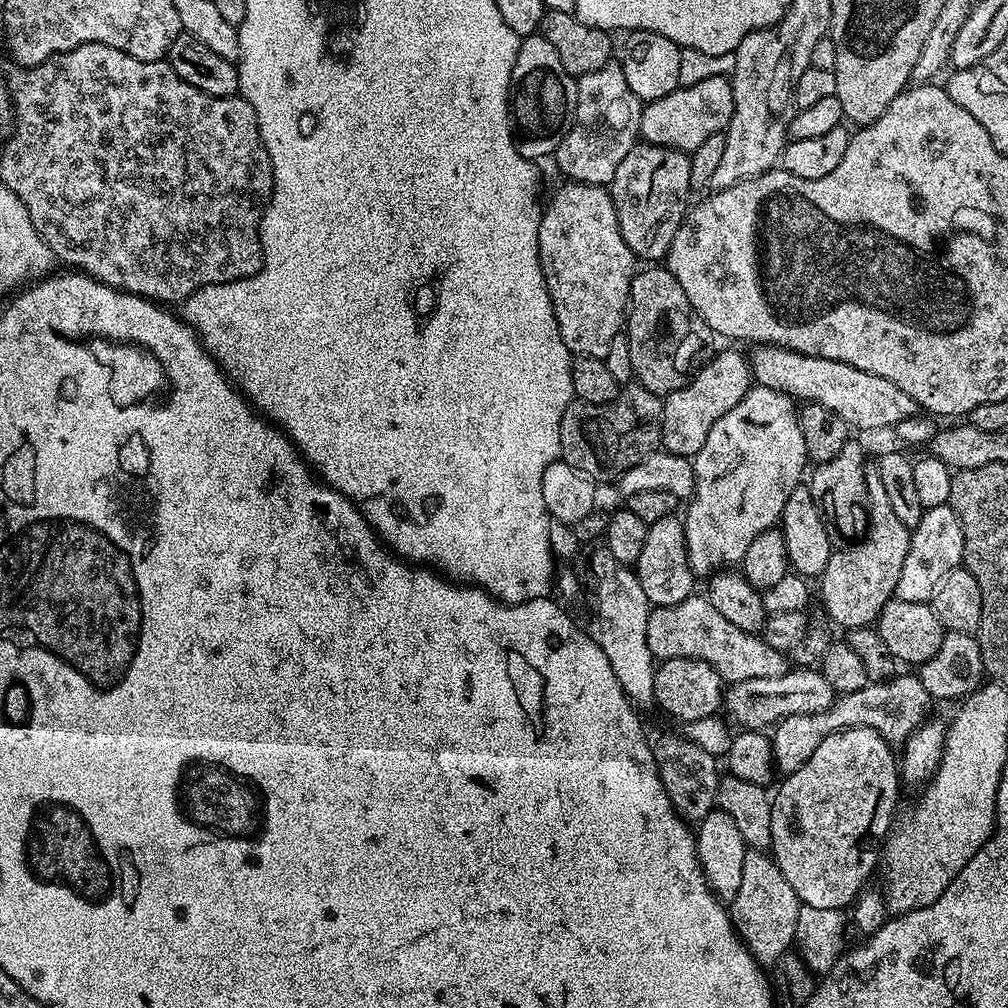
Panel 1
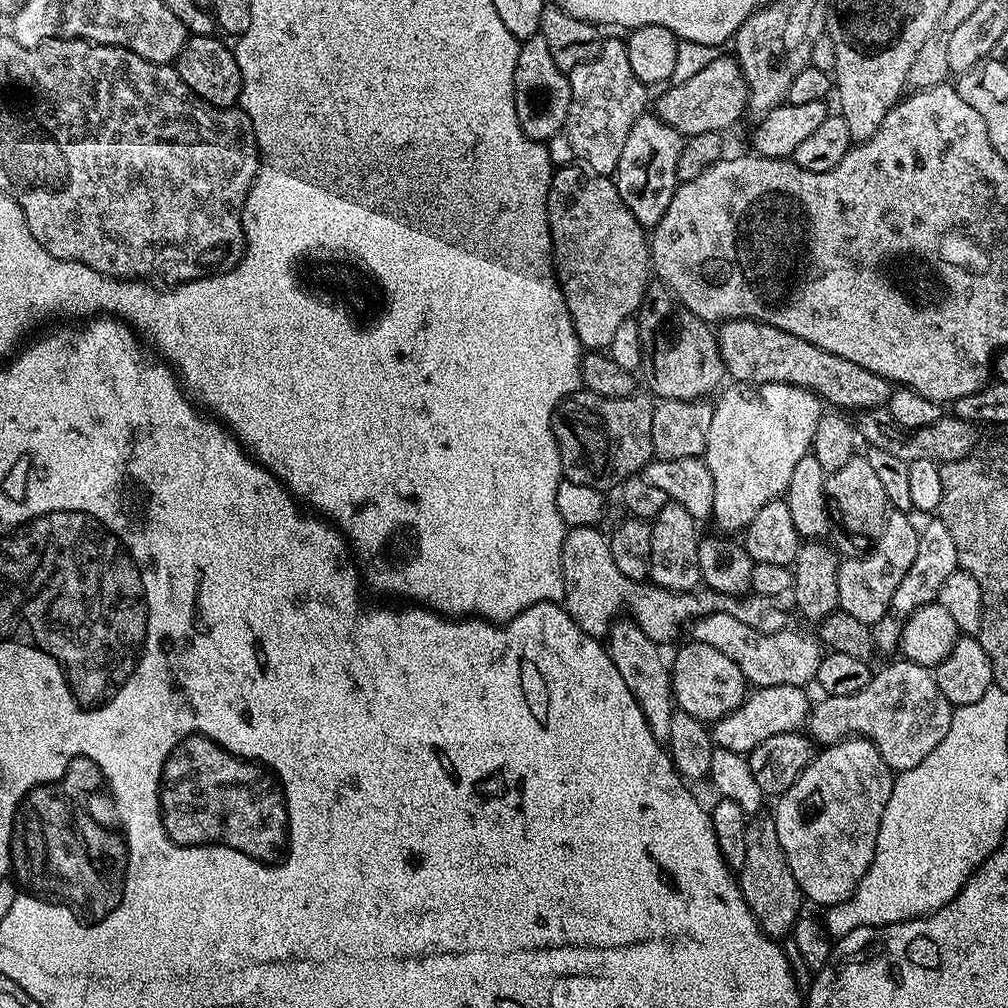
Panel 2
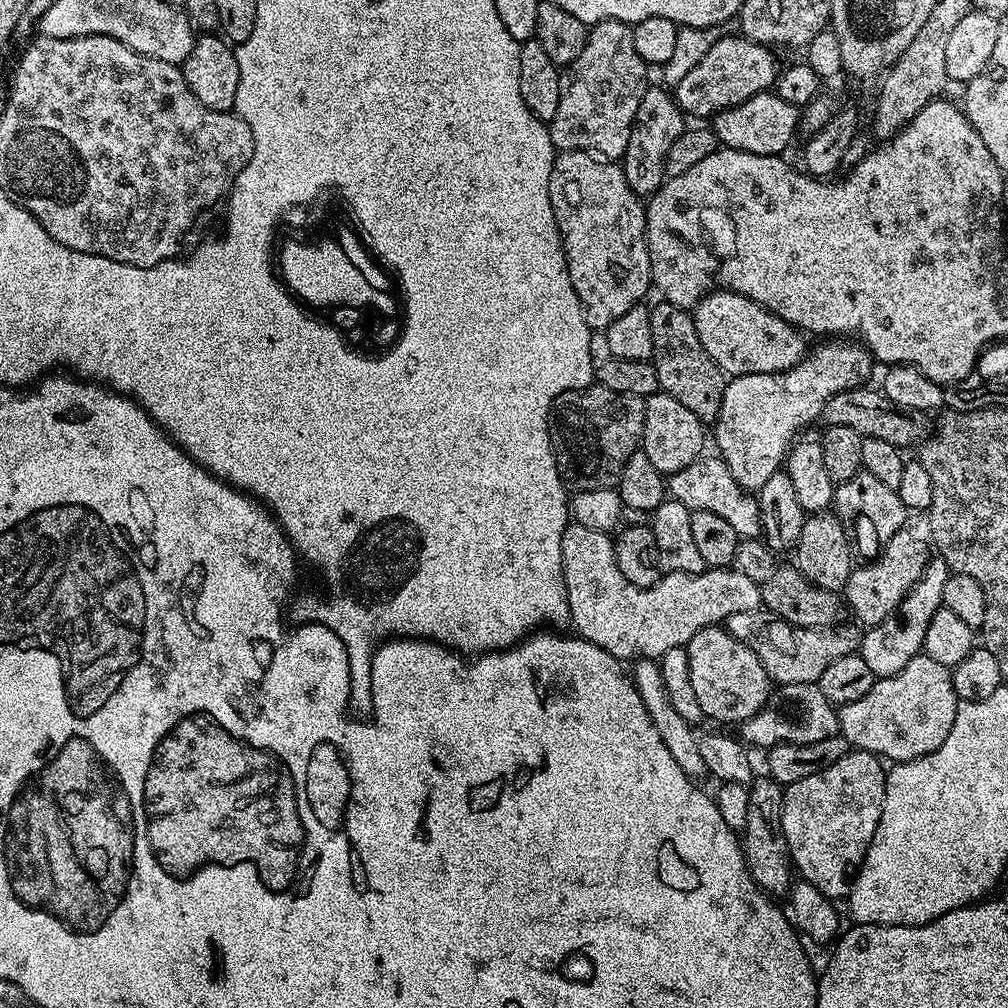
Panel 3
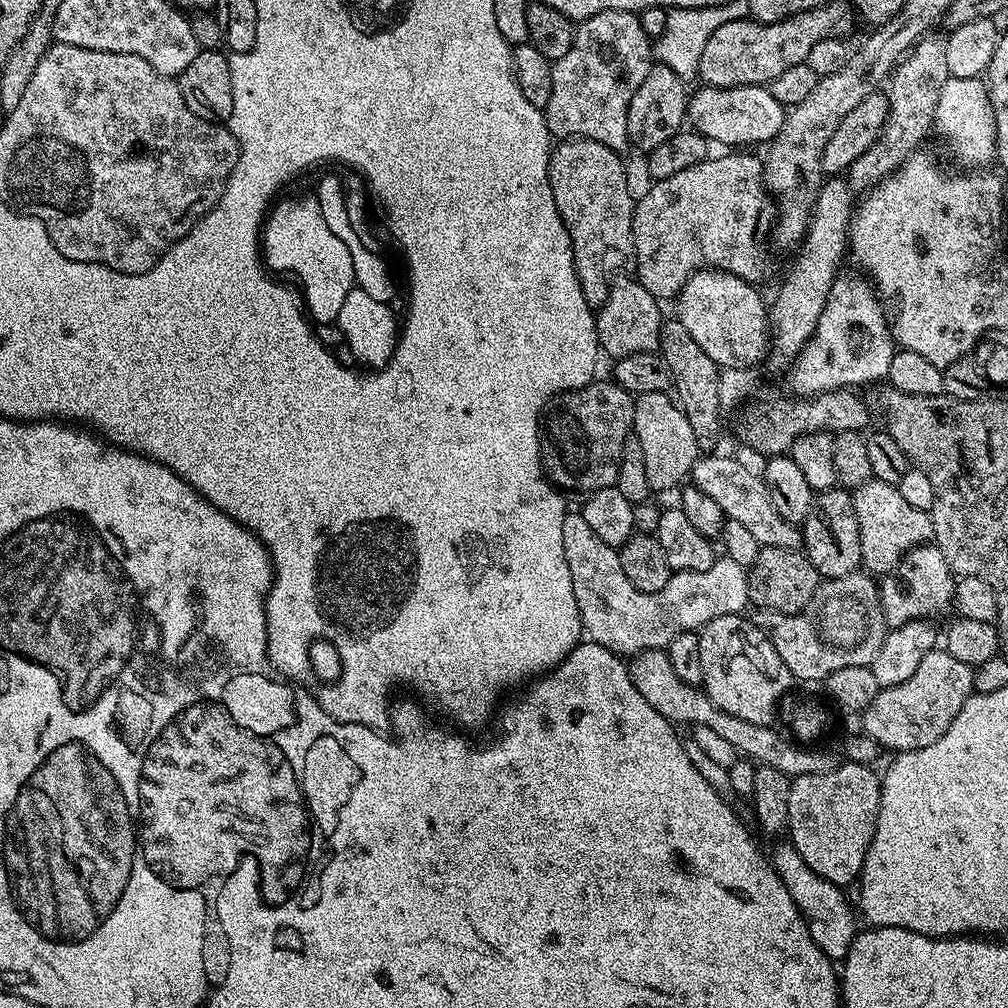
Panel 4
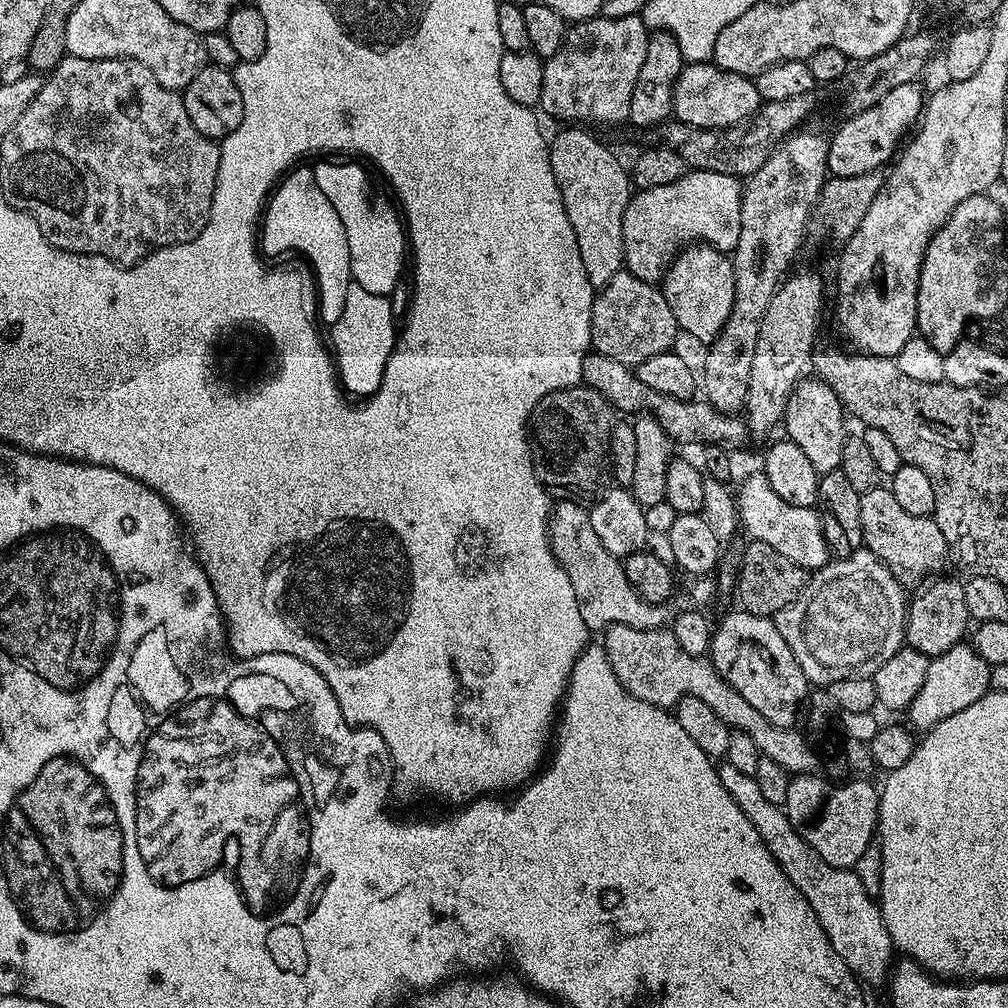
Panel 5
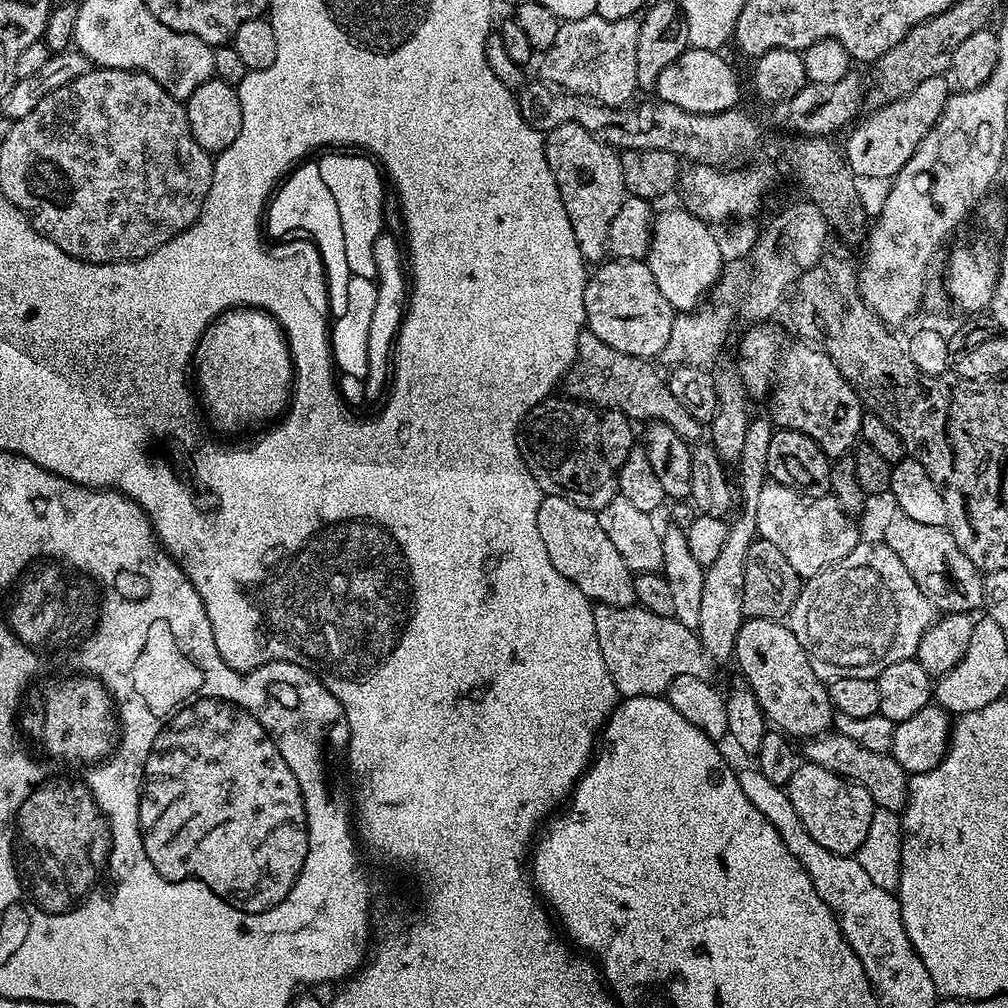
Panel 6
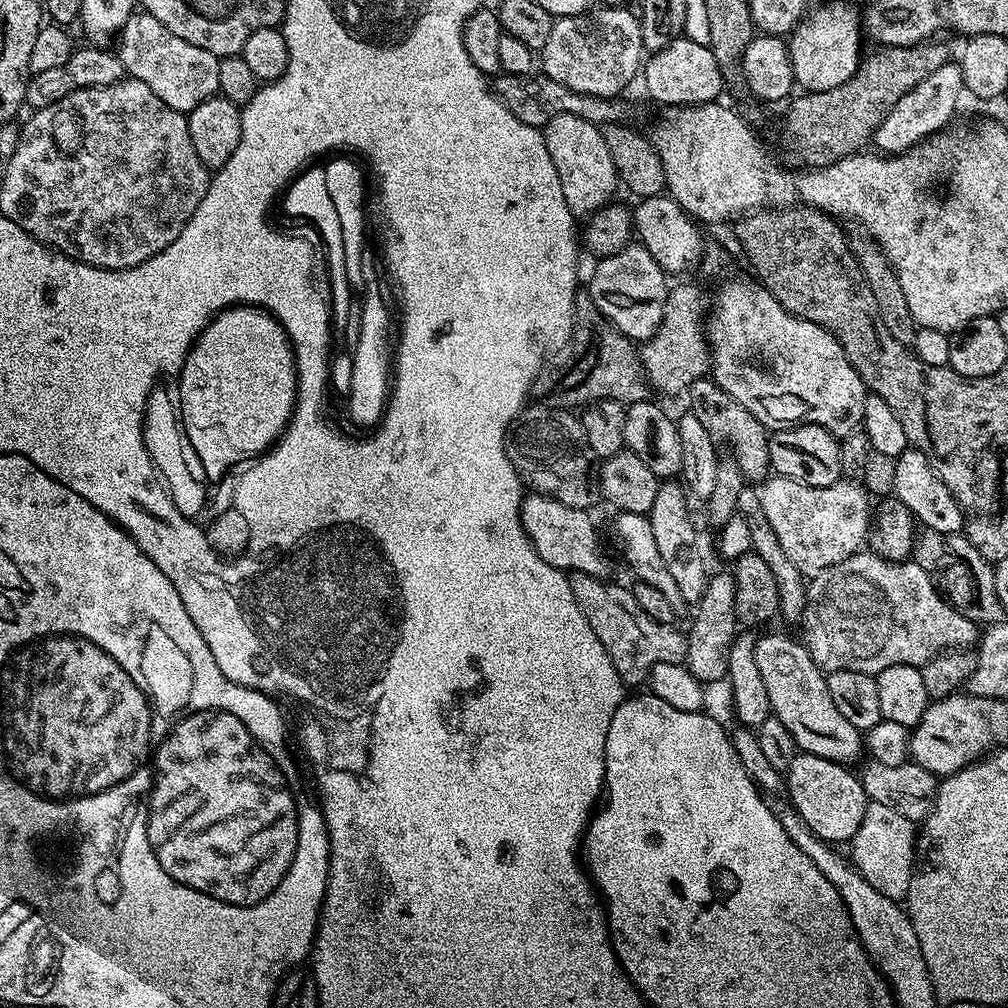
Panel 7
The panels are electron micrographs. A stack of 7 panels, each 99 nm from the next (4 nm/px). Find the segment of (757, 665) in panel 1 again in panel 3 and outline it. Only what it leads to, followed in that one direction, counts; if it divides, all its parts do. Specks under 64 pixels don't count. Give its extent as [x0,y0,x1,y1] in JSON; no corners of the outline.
[726,612,861,685]

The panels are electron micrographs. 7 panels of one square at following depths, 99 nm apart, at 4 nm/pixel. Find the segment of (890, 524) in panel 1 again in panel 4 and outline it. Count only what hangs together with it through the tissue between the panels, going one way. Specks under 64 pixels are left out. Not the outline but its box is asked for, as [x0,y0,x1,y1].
[878,542,956,628]

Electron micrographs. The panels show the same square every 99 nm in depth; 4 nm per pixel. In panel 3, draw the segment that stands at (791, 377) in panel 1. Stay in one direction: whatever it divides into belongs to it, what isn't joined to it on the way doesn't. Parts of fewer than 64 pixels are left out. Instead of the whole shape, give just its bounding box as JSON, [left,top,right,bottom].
[692,292,806,377]

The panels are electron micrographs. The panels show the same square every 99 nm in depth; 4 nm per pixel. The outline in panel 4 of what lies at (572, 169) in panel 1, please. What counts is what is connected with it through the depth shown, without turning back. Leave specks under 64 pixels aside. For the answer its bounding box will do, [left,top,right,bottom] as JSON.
[543,10,654,153]

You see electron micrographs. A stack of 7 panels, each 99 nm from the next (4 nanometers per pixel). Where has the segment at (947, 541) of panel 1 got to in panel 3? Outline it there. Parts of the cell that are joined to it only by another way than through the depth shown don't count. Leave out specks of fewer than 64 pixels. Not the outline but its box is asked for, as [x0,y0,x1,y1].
[858,554,950,678]

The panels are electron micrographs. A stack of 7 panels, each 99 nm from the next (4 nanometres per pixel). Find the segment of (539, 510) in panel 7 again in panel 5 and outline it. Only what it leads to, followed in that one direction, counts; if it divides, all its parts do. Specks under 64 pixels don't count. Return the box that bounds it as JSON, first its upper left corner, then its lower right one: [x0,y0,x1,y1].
[548,498,665,630]

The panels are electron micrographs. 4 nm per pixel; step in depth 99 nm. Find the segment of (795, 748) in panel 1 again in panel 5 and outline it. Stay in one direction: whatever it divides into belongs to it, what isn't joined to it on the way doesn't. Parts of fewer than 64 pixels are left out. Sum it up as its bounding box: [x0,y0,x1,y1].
[906,642,991,730]

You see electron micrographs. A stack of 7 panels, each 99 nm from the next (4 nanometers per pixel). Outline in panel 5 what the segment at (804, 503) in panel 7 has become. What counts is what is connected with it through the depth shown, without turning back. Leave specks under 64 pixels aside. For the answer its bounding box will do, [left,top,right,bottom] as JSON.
[735,470,830,570]

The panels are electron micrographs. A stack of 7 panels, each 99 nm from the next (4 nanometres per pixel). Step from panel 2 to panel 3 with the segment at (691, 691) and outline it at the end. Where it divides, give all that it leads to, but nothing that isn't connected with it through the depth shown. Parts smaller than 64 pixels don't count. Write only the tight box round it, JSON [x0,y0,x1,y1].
[686,626,774,726]

